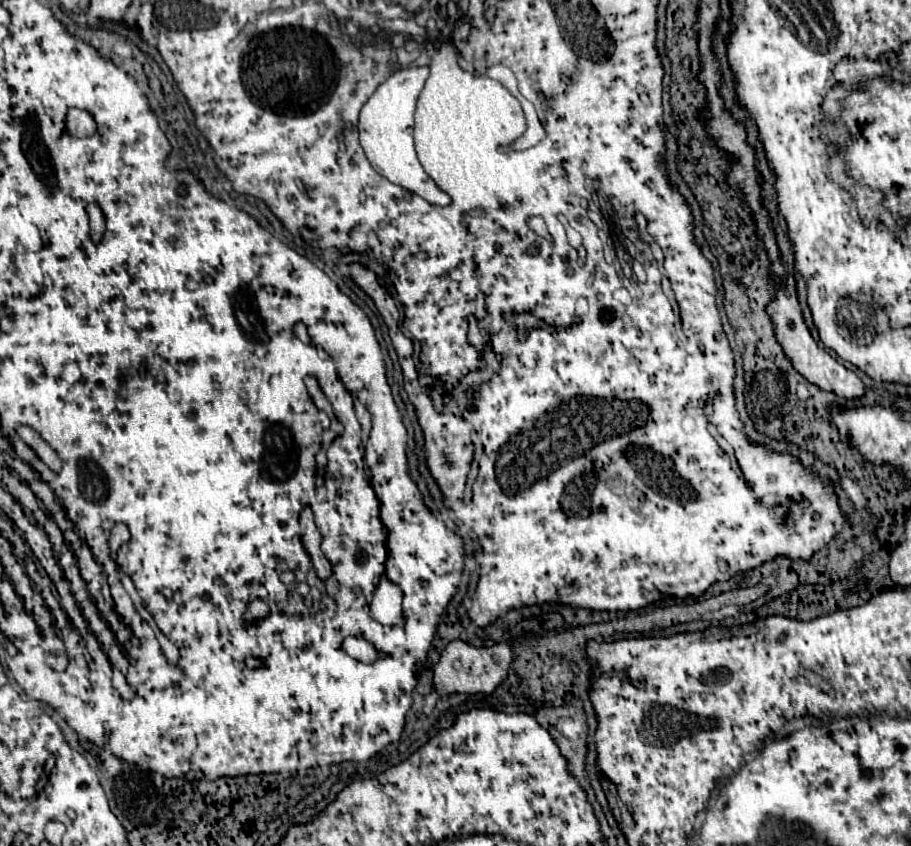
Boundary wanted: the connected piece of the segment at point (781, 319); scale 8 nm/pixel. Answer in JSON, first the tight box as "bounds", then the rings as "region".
{"bounds":[765,286,863,400],"region":[[[783,286],[783,288],[775,288],[775,298],[765,306],[765,312],[769,314],[769,318],[773,320],[775,326],[775,338],[777,342],[783,346],[783,354],[787,354],[787,358],[791,358],[791,364],[795,370],[799,370],[799,374],[803,374],[803,378],[807,378],[807,382],[819,386],[821,390],[827,392],[835,392],[839,398],[845,400],[853,400],[863,396],[863,384],[857,378],[855,372],[847,370],[843,364],[839,364],[835,358],[831,358],[825,350],[821,350],[817,346],[817,342],[811,338],[807,324],[803,322],[803,312],[801,306],[797,302],[797,292]]]}

